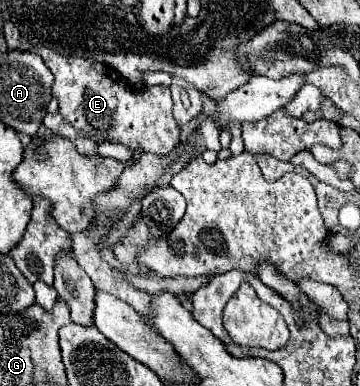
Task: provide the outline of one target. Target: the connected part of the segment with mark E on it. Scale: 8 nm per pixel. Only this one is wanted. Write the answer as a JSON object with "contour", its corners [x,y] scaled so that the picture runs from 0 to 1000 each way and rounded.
{"contour":[[[58,109],[53,130],[103,135],[153,192],[147,249],[164,259],[164,295],[192,311],[225,347],[242,347],[269,373],[314,368],[358,389],[392,389],[436,404],[475,394],[497,363],[497,321],[475,295],[475,238],[464,223],[397,228],[381,238],[314,176],[208,145],[169,145],[142,124],[86,119]]]}

